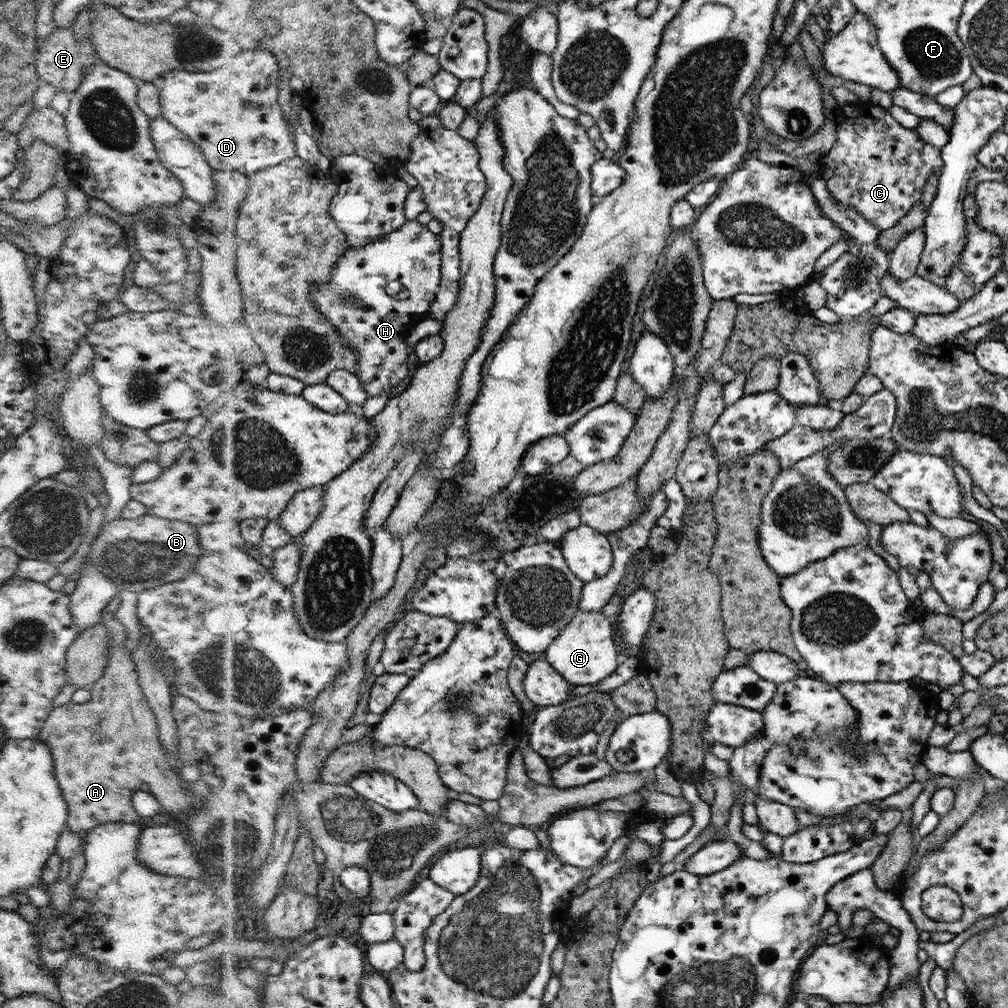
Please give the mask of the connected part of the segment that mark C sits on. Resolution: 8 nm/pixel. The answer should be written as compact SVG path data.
M859 101L852 105L844 105L838 108L837 114L834 116L836 125L836 142L834 146L825 153L825 157L822 158L820 169L820 177L825 180L826 188L829 194L833 196L833 199L837 204L845 204L845 206L851 206L855 208L866 220L870 221L874 227L878 227L880 231L888 230L898 224L896 220L904 218L908 211L914 206L914 203L921 200L922 188L926 184L929 176L936 173L938 176L943 169L943 157L942 150L940 147L932 146L931 143L924 142L922 136L916 130L904 128L899 122L896 122L890 113L884 108L878 108L872 102Z

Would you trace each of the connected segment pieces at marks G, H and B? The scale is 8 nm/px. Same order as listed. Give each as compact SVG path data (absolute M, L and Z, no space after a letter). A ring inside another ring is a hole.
M580 608L545 650L544 658L575 686L596 685L604 678L608 678L621 662L613 635L613 626L606 614L601 610L596 612Z
M418 219L408 220L402 230L364 248L351 248L340 258L333 281L316 283L314 297L330 322L351 342L360 358L364 390L373 397L392 392L410 376L410 331L428 318L443 284L443 250L440 234ZM392 282L401 282L407 294L401 300L388 294Z
M144 514L136 519L118 518L104 523L99 535L92 542L88 552L89 562L93 564L106 578L126 590L139 593L167 582L174 582L193 571L199 558L205 551L198 542L197 527L186 521L168 521L150 514Z

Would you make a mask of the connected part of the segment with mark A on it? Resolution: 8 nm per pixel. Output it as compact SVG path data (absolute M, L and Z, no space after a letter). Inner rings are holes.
M103 612L102 622L106 625L111 638L104 676L93 684L87 703L76 705L70 702L52 708L44 727L37 735L38 740L44 743L52 754L55 776L69 808L65 826L75 833L92 830L95 826L107 822L138 823L140 816L134 810L131 798L142 783L150 784L151 793L158 799L165 813L178 814L192 804L195 807L203 806L202 799L197 800L189 786L180 778L177 768L166 756L159 741L157 720L141 689L132 654L126 650L127 628L118 622L112 613Z

